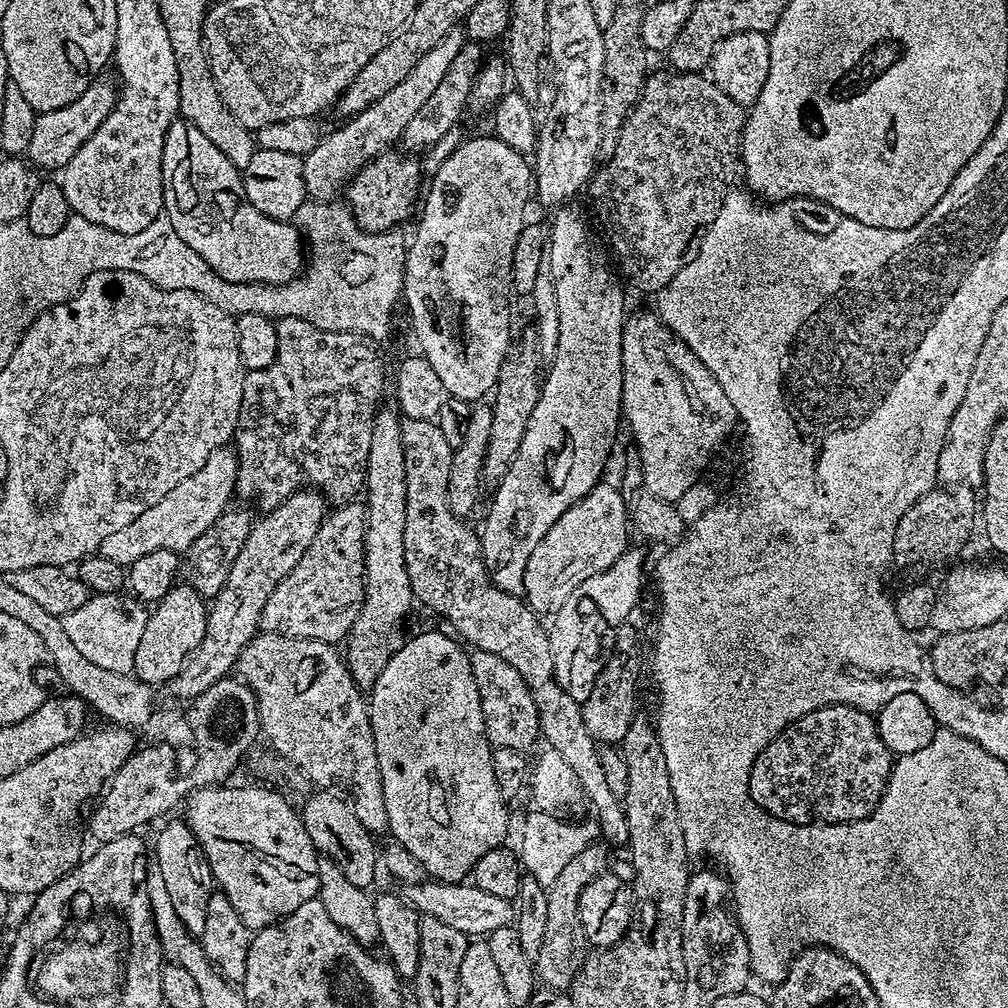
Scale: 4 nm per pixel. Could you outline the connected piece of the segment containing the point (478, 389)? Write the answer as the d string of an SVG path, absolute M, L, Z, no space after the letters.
M494 134L476 136L458 145L433 174L432 185L429 188L427 185L419 209L420 225L416 237L413 240L411 237L407 245L402 300L405 305L408 303L419 351L434 366L445 393L453 400L476 402L487 397L495 389L498 370L510 351L513 339L512 312L508 309L510 266L514 242L518 242L518 234L526 223L524 207L534 188L533 165L524 160L527 160L525 153L515 152Z

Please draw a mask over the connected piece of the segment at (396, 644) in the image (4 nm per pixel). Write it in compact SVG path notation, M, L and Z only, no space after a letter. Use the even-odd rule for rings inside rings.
M377 411L370 434L366 477L366 527L364 529L364 600L347 634L346 663L357 687L370 690L386 662L404 645L404 619L414 605L404 557L406 526L406 458L400 433L401 417L395 411Z

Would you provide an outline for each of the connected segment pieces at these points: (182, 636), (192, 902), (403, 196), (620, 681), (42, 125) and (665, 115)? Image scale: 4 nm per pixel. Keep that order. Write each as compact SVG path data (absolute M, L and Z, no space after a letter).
M177 582L172 589L155 601L151 609L138 650L134 653L132 672L135 677L151 686L164 686L175 678L192 658L192 651L206 634L209 605L198 589L187 582Z
M169 819L167 823L169 822L168 825L165 826L164 829L161 830L160 832L160 837L157 838L156 840L156 856L154 852L154 860L156 863L156 860L158 863L158 871L162 874L162 878L166 882L166 890L170 890L170 902L173 903L174 905L174 912L178 914L181 922L187 926L189 932L193 934L200 934L203 933L204 927L206 926L206 918L208 914L208 903L210 902L210 898L212 897L212 893L214 891L214 881L212 878L212 867L209 866L207 858L204 856L204 851L202 850L202 846L198 842L198 838L192 833L192 828L183 820L172 820Z
M387 150L373 157L368 164L362 165L346 184L346 207L356 219L356 225L367 232L390 232L399 229L400 223L411 214L412 207L413 212L417 207L418 197L422 192L420 164L412 157L415 155L396 151Z
M632 622L615 625L614 632L616 632L616 653L605 662L604 669L602 669L601 672L599 669L598 675L595 677L594 685L589 688L589 696L586 697L582 703L582 718L586 722L586 730L590 730L590 734L595 738L597 745L600 746L619 745L627 730L630 729L632 720L638 715L638 709L636 709L636 683L640 680L640 640L636 637L636 628L632 625Z
M108 74L97 75L86 86L86 90L82 90L82 94L78 94L78 98L74 98L74 102L70 102L66 106L58 106L58 110L41 112L37 115L34 122L34 135L30 138L30 146L26 153L27 159L37 169L64 169L70 162L70 158L74 158L74 154L78 154L78 150L86 142L86 138L90 138L90 134L94 134L94 130L98 130L98 126L102 126L102 122L106 122L110 110L114 110L118 95L117 81L111 75L109 76Z
M653 71L644 81L639 100L633 105L623 124L615 133L615 136L617 135L616 145L613 146L608 161L605 164L603 161L597 167L596 171L592 173L592 179L586 185L586 193L588 192L589 198L592 199L592 212L596 215L596 220L600 223L600 228L604 231L604 236L608 239L613 254L616 255L617 265L615 264L615 267L618 269L619 275L625 281L628 279L638 291L649 292L649 294L655 294L661 288L665 288L674 278L674 274L678 274L678 270L682 270L682 266L689 264L694 258L694 254L698 254L701 235L708 224L714 222L714 218L724 201L724 196L730 190L728 179L731 178L732 171L735 168L737 171L740 141L744 139L744 122L746 119L745 105L734 102L732 98L722 94L722 90L718 90L718 86L707 75L700 72L667 71L656 73Z

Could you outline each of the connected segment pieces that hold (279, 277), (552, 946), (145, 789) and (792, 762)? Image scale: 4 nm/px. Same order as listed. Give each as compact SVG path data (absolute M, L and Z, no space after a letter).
M177 118L166 134L162 150L162 182L167 199L163 211L170 226L178 233L178 238L198 254L198 258L213 268L224 280L239 284L289 284L301 275L306 264L306 248L300 245L300 232L295 223L287 220L275 220L250 206L244 189L244 177L241 169L198 126L190 121Z
M602 842L589 843L577 857L570 859L565 869L554 878L546 890L547 894L547 920L545 937L542 938L541 949L534 954L534 967L537 979L553 991L567 991L581 966L585 962L588 953L585 931L582 930L581 918L578 914L578 906L582 890L589 885L594 878L607 871L610 864L608 858L609 847Z
M225 678L214 682L214 686L210 686L187 705L188 720L192 723L192 736L196 739L192 748L180 748L176 752L174 745L160 744L161 742L153 743L153 748L141 747L112 775L98 803L91 809L92 836L96 842L109 844L120 836L135 833L140 830L136 828L142 827L143 824L148 824L159 816L167 817L171 808L178 807L180 803L181 807L193 792L199 792L201 788L220 786L227 781L224 779L239 766L240 759L251 750L256 736L258 738L261 735L259 707L256 705L255 694L242 679L232 679Z
M826 704L822 708L814 708L810 714L796 717L793 724L788 724L775 736L764 749L758 754L758 758L752 763L750 770L750 794L762 810L766 810L774 818L782 818L791 824L849 824L852 820L864 820L880 804L880 799L884 797L888 780L894 771L894 755L884 744L879 736L877 728L877 717L871 711L863 708L855 708L852 704Z

